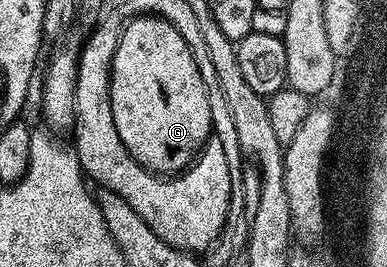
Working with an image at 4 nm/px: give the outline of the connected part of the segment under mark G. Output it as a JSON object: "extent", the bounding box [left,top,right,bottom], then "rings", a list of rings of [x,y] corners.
{"extent":[109,16,213,174],"rings":[[[134,16],[126,23],[113,55],[109,93],[115,130],[119,130],[123,146],[127,146],[131,158],[138,160],[150,172],[176,174],[188,168],[213,132],[211,102],[203,74],[199,74],[199,66],[195,66],[195,58],[187,42],[183,42],[183,34],[179,34],[179,30],[161,16]]]}

